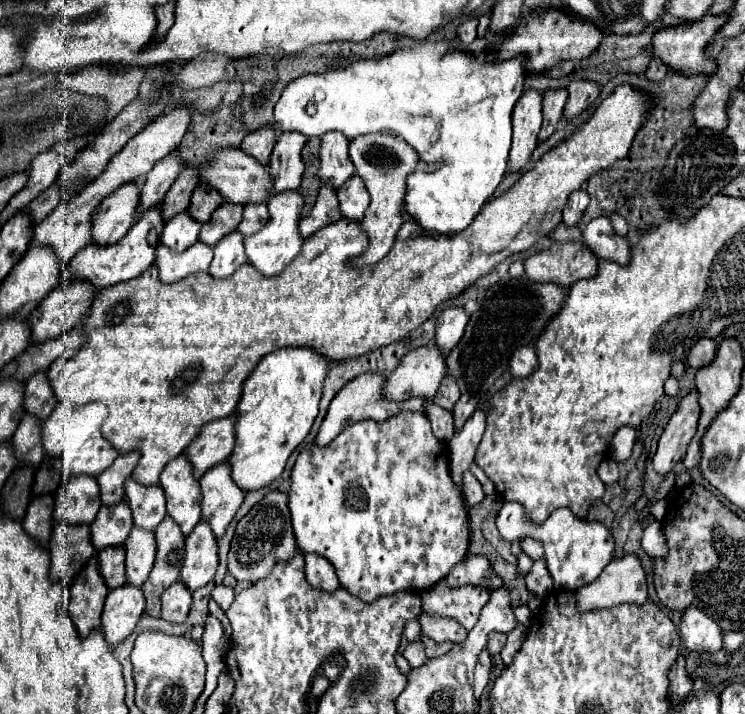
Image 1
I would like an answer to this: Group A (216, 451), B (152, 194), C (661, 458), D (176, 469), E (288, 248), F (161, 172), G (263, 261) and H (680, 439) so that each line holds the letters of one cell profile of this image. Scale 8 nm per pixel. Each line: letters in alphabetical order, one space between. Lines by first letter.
A
B F
C H
D
E G

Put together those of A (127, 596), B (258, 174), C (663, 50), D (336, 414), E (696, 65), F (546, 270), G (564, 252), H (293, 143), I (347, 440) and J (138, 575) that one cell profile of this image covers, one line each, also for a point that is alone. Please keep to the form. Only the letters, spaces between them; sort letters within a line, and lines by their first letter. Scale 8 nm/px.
A
B
C E
D
F G
H
I
J

